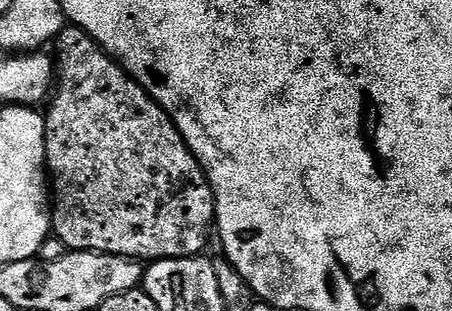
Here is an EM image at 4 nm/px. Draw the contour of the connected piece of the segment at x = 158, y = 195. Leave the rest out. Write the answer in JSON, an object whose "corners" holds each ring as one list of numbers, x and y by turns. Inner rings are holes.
{"corners":[[71,23,65,24,63,31,56,36,54,42,54,92,46,105,44,126,46,127,47,170,50,174,50,189,54,194,54,204,51,206,52,233,61,240,68,251,82,253,109,253,119,257,130,257,133,261,151,263,163,261,166,257,199,257,208,245,208,236,213,236,216,220,216,196,205,175,203,167,192,154,182,135,176,130,174,122,168,118,168,113,160,106,135,77,132,77,115,59,108,56,100,44,86,31]]}

